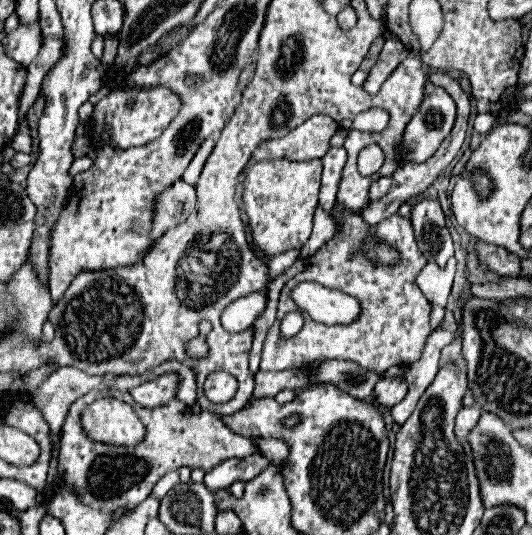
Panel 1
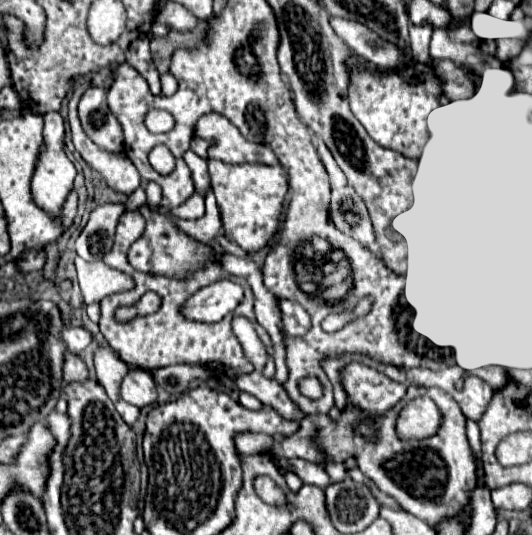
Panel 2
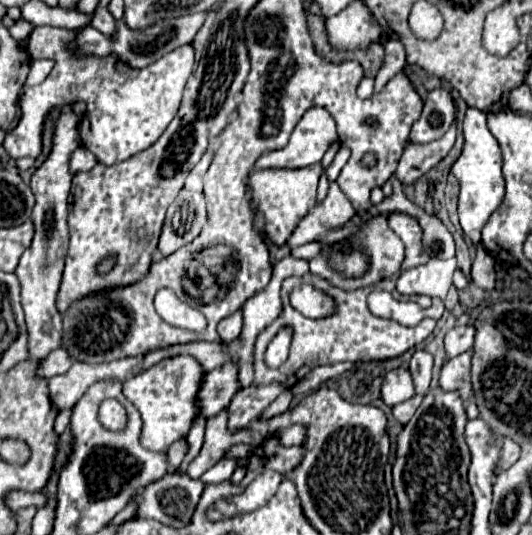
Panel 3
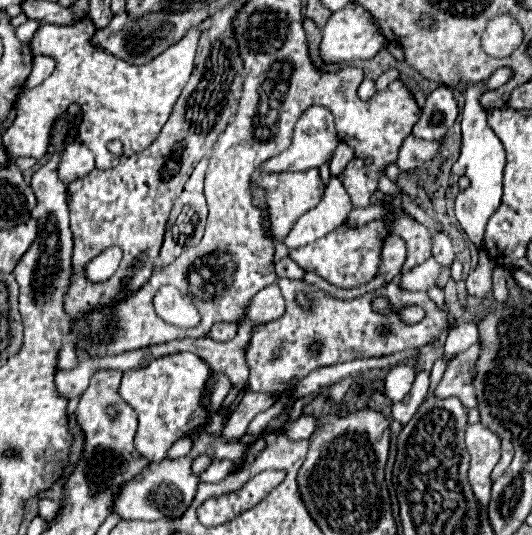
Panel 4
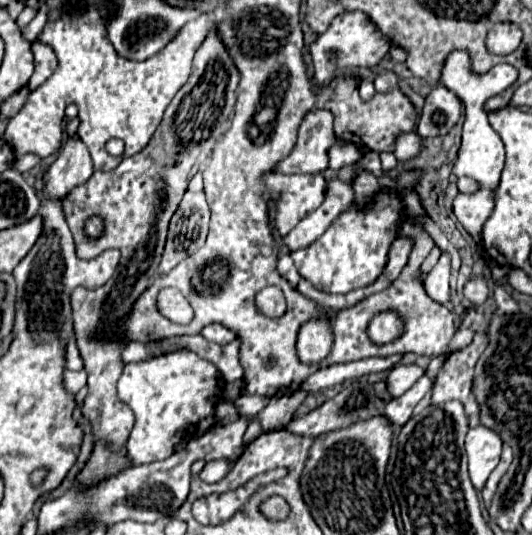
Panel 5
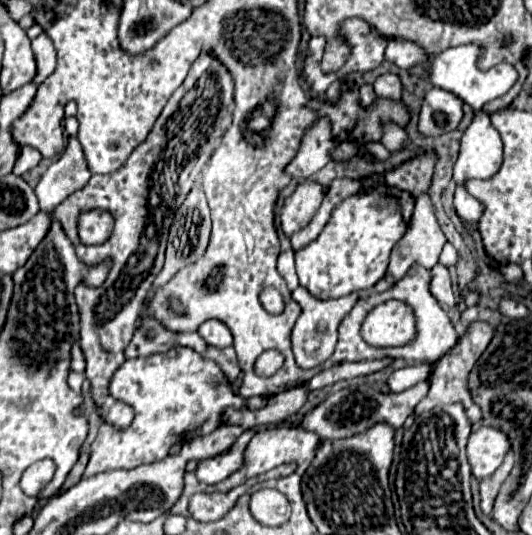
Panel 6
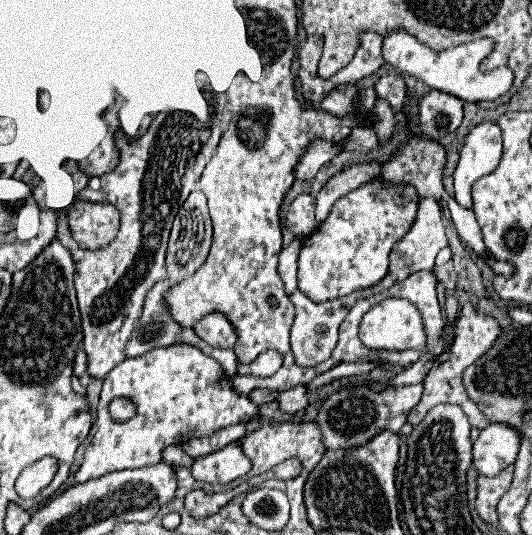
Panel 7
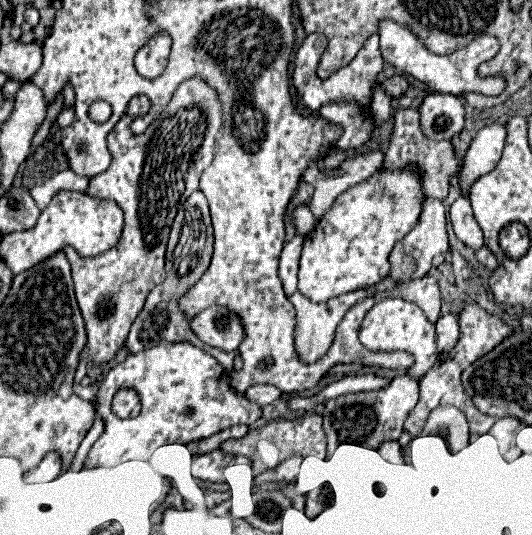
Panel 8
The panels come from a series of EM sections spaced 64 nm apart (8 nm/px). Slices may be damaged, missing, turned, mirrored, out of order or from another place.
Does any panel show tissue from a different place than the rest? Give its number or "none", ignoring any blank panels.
none

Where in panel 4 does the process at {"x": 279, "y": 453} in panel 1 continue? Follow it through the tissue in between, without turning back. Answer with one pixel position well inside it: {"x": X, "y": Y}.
{"x": 304, "y": 428}

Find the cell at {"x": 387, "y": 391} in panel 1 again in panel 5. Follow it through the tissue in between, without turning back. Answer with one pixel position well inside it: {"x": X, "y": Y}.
{"x": 401, "y": 378}

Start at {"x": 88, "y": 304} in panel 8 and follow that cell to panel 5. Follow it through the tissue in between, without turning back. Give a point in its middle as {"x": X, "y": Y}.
{"x": 136, "y": 201}

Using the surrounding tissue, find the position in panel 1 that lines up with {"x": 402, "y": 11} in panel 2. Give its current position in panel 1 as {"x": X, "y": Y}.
{"x": 129, "y": 11}

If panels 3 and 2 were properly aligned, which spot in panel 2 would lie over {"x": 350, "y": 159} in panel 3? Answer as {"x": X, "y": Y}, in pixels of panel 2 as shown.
{"x": 181, "y": 159}

